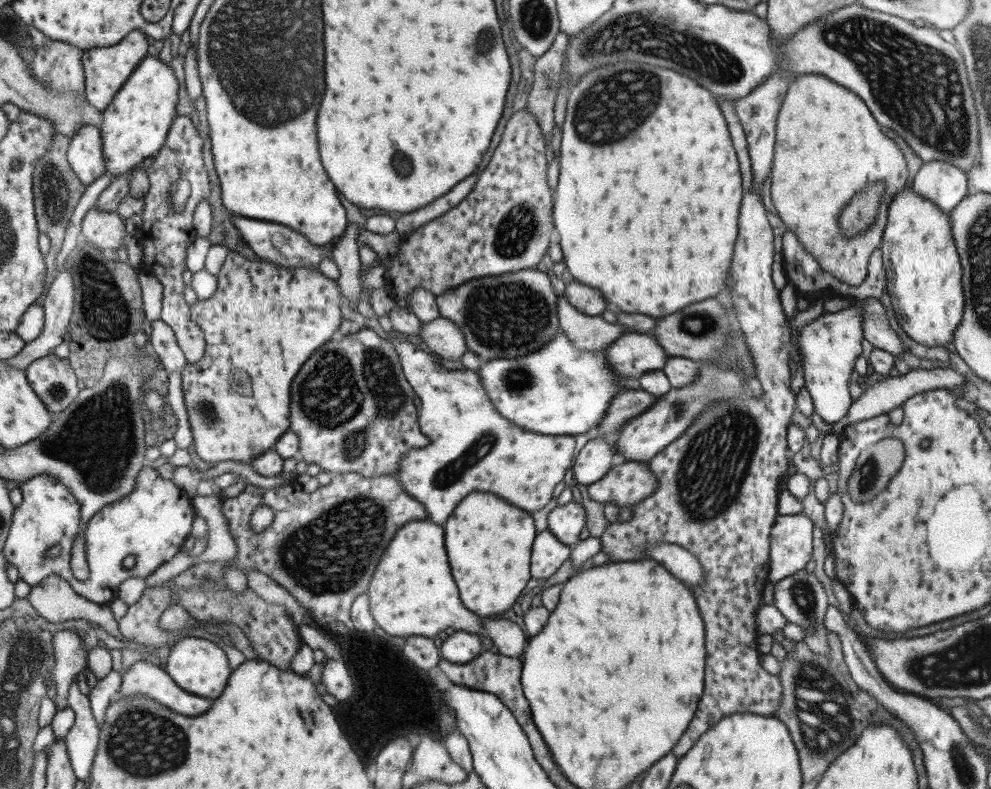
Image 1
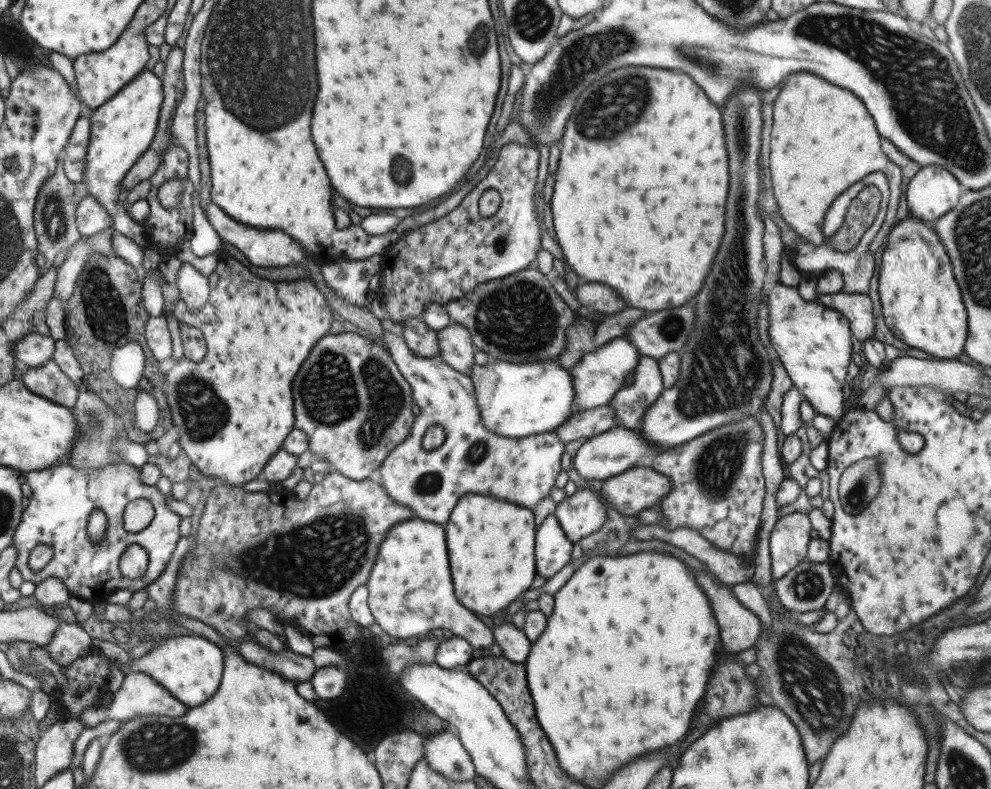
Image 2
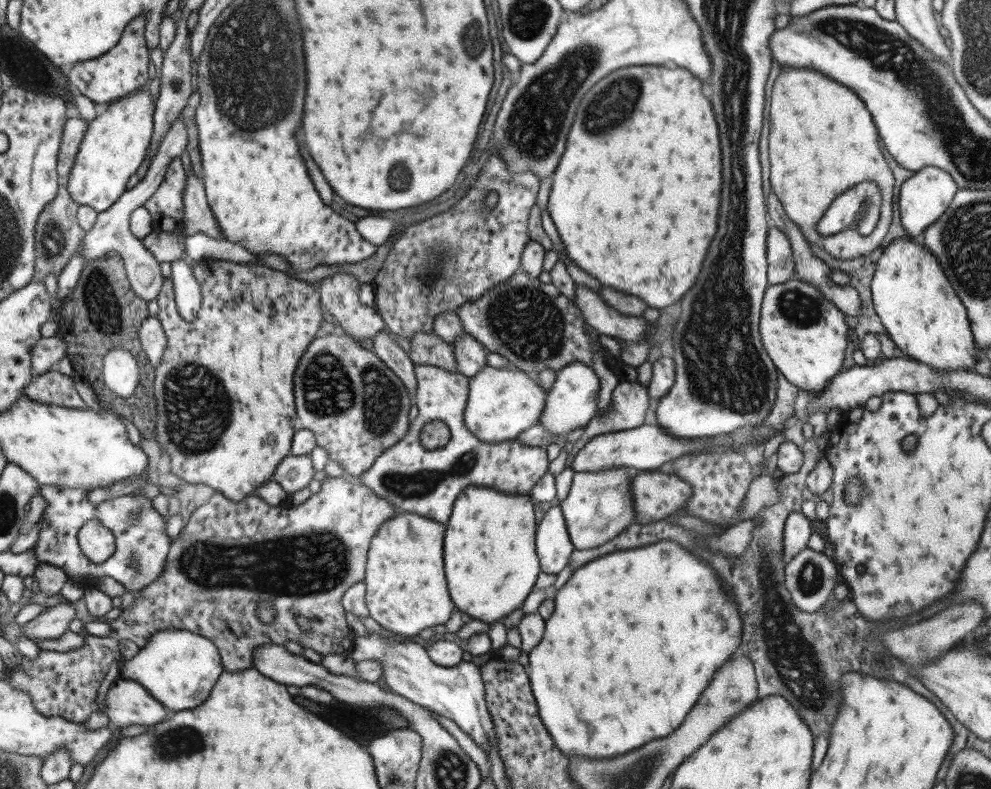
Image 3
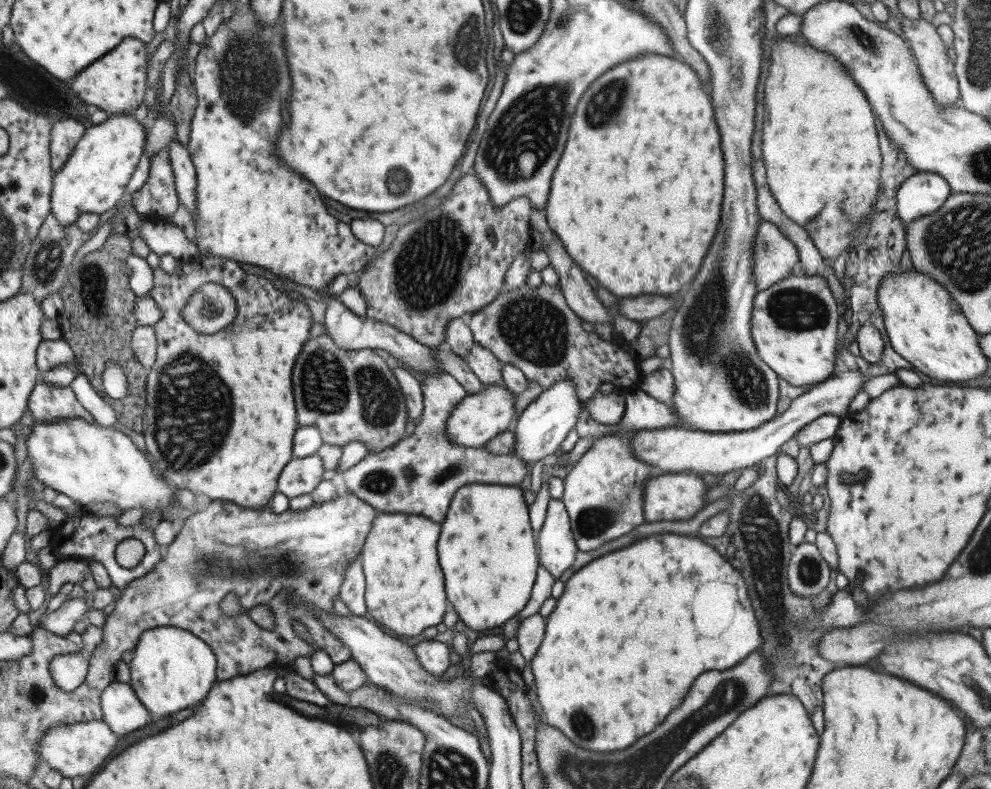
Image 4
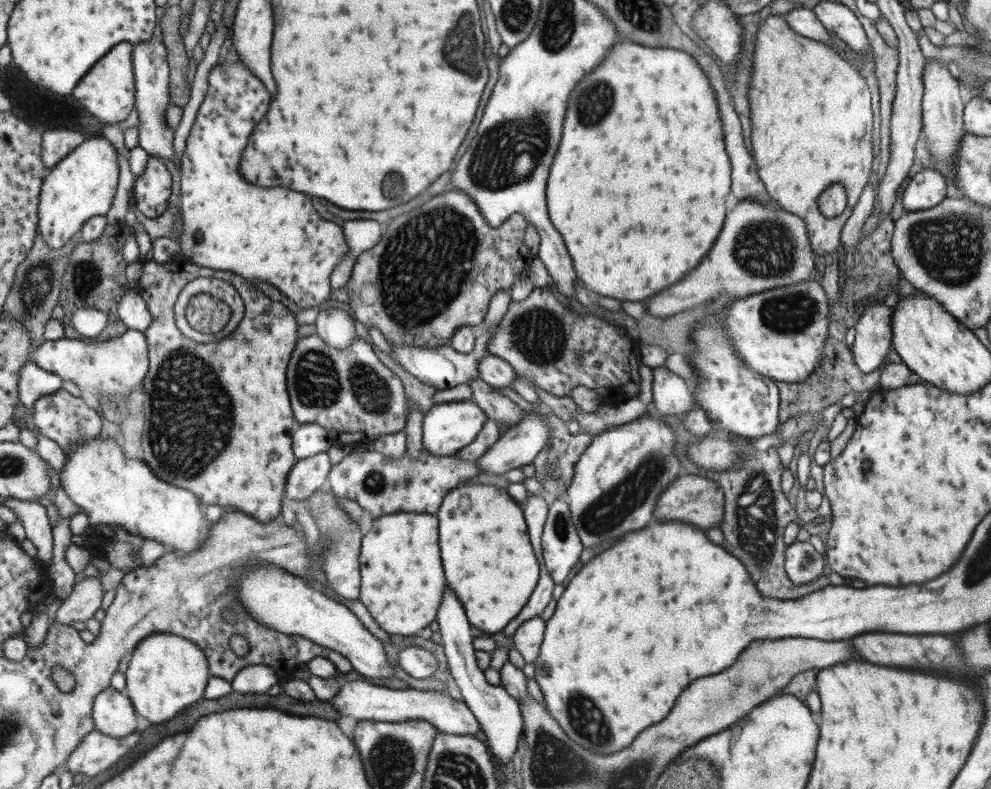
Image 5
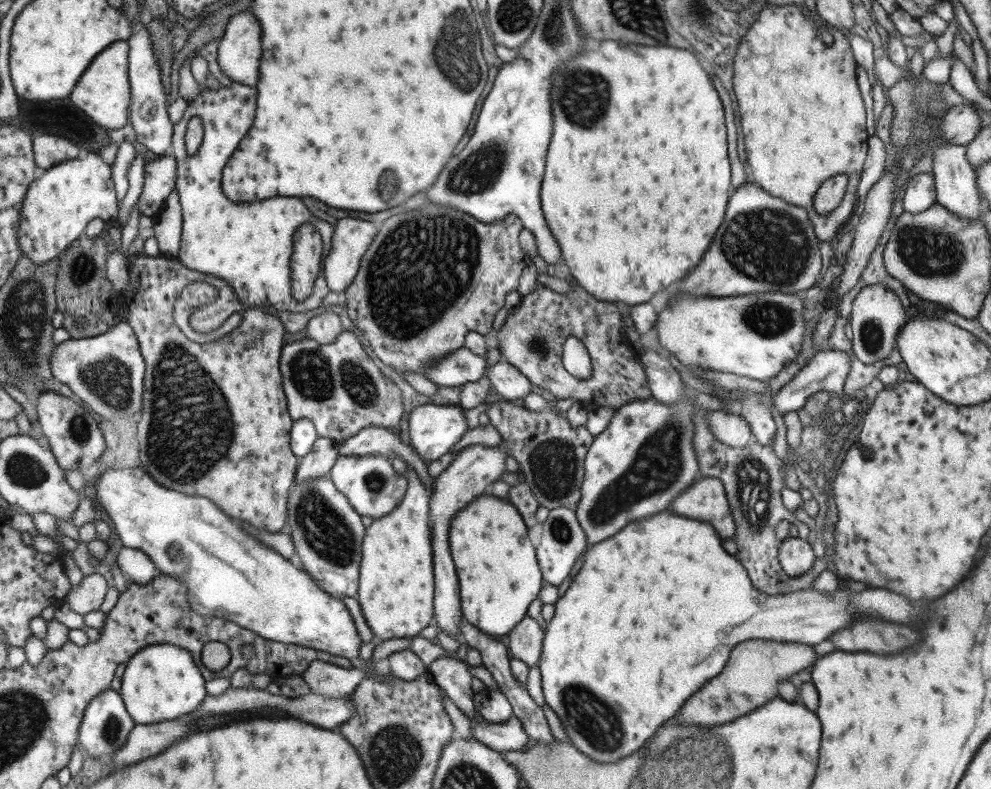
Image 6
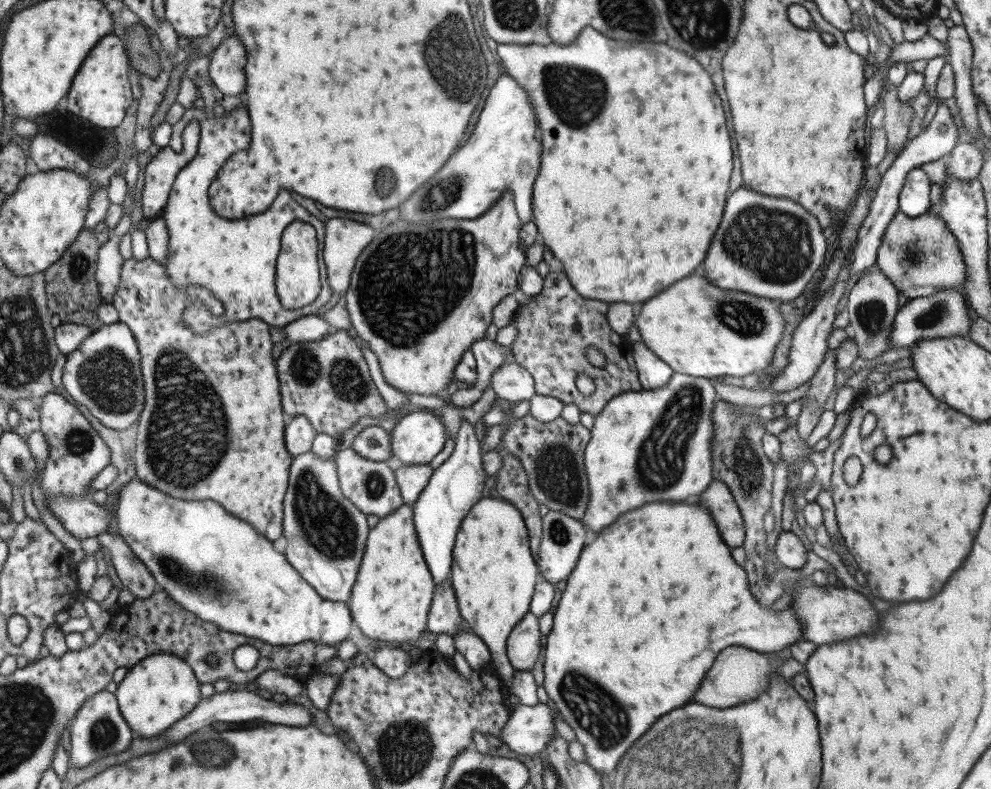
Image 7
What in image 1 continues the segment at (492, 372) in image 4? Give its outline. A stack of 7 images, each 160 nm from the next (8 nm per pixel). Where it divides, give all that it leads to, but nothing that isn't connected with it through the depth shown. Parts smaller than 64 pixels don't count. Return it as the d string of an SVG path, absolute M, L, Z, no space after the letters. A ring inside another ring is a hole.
M441 316L423 322L418 336L431 353L445 360L458 360L468 350L460 328Z

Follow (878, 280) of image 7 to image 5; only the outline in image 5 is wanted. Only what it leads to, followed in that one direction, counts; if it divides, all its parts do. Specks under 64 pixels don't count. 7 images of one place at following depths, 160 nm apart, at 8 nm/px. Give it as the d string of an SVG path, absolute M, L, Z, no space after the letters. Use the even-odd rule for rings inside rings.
M878 303L869 304L856 320L850 352L863 374L875 373L892 347L891 315L891 307Z

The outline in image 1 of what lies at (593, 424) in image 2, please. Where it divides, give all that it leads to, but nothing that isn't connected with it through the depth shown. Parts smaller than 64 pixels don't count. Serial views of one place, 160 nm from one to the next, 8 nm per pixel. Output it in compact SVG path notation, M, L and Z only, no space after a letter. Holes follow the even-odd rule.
M640 388L623 389L610 400L602 416L603 420L599 420L598 426L604 433L619 431L621 426L649 408L659 397L647 394Z

